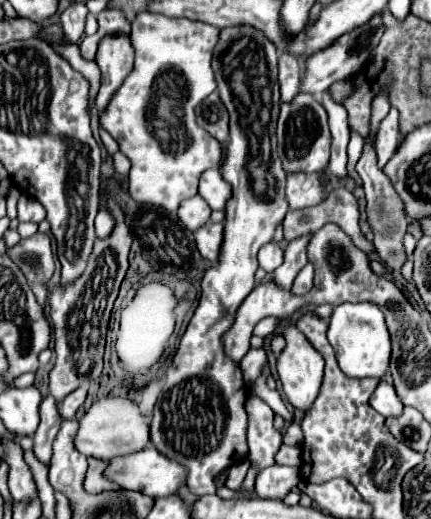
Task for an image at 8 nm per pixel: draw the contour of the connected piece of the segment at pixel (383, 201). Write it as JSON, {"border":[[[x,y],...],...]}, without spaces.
{"border":[[[379,93],[379,97],[373,101],[373,115],[371,115],[371,133],[369,137],[365,139],[365,149],[363,149],[363,155],[357,163],[357,173],[359,177],[363,179],[363,189],[365,189],[365,195],[367,195],[367,221],[371,225],[371,231],[375,233],[375,239],[373,239],[373,245],[375,245],[375,251],[377,251],[377,257],[379,261],[393,269],[393,271],[401,271],[405,261],[409,259],[407,253],[405,253],[405,247],[403,247],[403,237],[407,233],[407,213],[405,213],[405,205],[401,201],[401,197],[397,195],[393,183],[389,181],[389,177],[377,167],[377,157],[375,157],[375,151],[371,147],[371,135],[377,131],[377,123],[389,113],[389,101],[387,101],[387,95],[385,93]]]}

